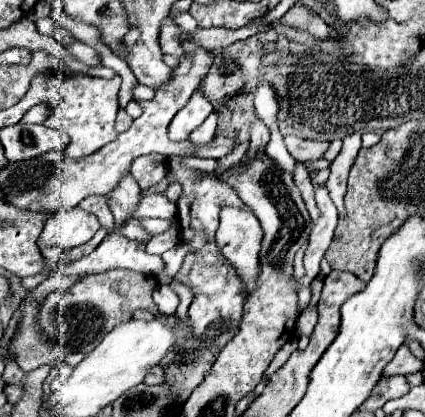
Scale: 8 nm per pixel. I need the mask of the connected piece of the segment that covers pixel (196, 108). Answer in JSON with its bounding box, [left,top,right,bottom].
[170,90,214,140]

